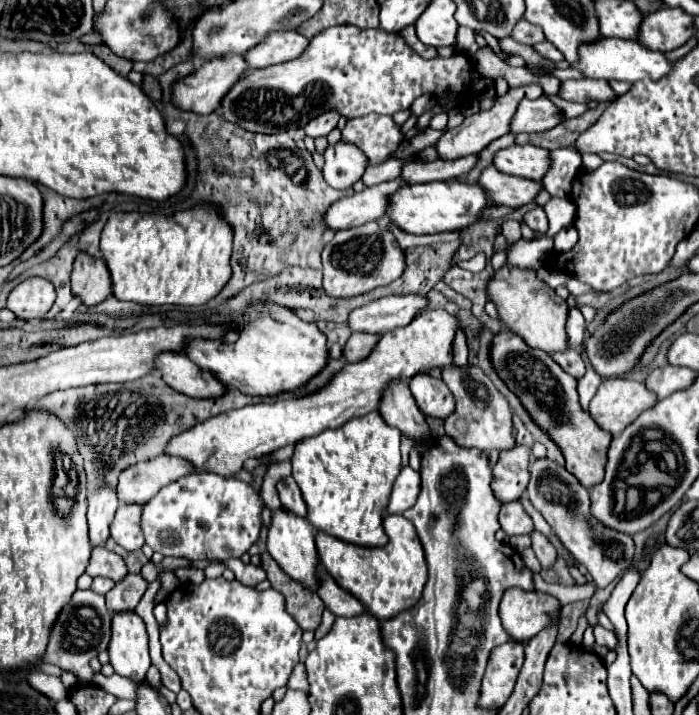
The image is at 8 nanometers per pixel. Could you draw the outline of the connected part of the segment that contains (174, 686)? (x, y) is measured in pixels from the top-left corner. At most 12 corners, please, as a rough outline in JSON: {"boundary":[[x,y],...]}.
{"boundary":[[161,661],[157,669],[161,671],[161,683],[173,691],[181,691],[179,675]]}

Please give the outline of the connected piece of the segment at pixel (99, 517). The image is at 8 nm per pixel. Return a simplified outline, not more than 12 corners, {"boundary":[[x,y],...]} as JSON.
{"boundary":[[109,487],[89,495],[91,547],[107,543],[117,495]]}

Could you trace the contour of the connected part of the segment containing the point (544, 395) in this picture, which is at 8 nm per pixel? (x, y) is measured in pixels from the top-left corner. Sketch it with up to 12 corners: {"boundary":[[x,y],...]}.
{"boundary":[[505,329],[489,347],[501,381],[591,489],[611,433],[583,411],[577,379]]}

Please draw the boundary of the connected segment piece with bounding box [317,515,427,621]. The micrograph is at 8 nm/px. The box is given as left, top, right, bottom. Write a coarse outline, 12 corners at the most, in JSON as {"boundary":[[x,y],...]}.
{"boundary":[[385,515],[385,547],[317,533],[323,567],[379,621],[421,599],[413,523]]}

